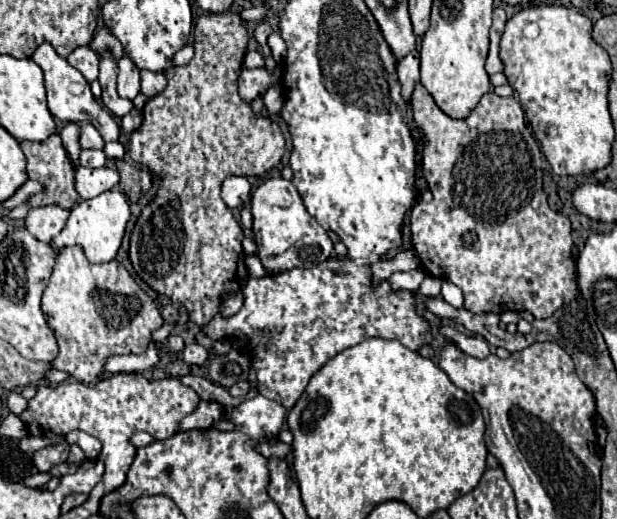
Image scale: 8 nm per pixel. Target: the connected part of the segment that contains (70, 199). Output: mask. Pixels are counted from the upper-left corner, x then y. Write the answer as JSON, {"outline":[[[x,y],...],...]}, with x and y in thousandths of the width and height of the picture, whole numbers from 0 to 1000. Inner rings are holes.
{"outline":[[[83,258],[76,270],[70,274],[50,274],[50,270],[41,270],[34,274],[34,285],[44,301],[44,335],[50,347],[60,347],[73,358],[73,370],[70,374],[57,374],[47,382],[47,397],[57,401],[57,397],[73,397],[73,393],[96,393],[102,401],[118,401],[118,393],[128,385],[128,374],[122,366],[122,320],[118,312],[112,308],[102,277],[99,277],[99,266],[96,258]]]}

